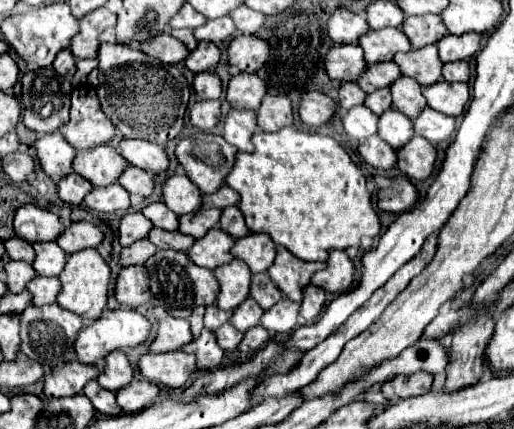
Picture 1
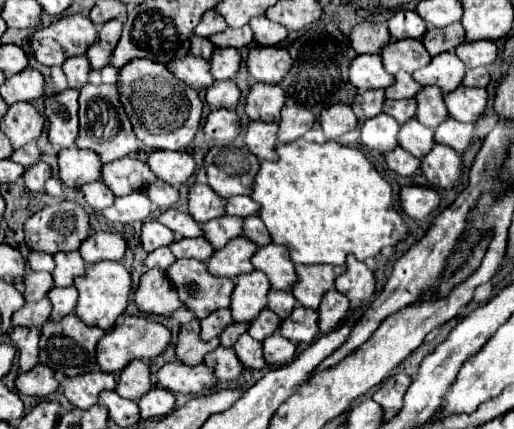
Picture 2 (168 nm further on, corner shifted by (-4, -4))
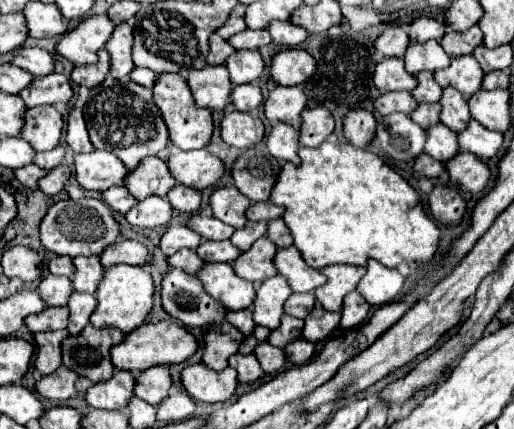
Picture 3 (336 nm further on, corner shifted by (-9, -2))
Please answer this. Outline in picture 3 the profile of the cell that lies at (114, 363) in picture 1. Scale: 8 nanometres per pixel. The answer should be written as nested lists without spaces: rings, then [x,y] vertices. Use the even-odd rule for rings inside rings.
[[[161,367],[159,369],[147,369],[147,373],[139,375],[139,385],[135,387],[135,395],[143,401],[147,401],[149,405],[159,405],[171,389],[173,381],[169,375],[169,367]]]

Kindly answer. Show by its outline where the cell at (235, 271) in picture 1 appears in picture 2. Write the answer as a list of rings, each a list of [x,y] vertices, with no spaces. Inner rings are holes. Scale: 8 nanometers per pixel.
[[[250,271],[236,277],[236,285],[232,291],[230,311],[234,321],[246,321],[250,323],[254,317],[258,317],[258,311],[266,307],[266,291],[270,289],[270,283],[262,271]]]

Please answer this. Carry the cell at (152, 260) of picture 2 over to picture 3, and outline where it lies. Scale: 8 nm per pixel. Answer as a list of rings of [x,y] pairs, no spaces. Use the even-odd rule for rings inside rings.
[[[181,249],[179,253],[171,255],[167,261],[171,267],[179,267],[189,275],[197,275],[205,265],[205,261],[195,251],[189,251],[189,249]]]

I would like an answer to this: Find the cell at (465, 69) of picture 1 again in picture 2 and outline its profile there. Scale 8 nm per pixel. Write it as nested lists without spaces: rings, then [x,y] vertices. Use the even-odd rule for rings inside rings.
[[[476,67],[476,69],[468,69],[464,79],[462,79],[462,85],[466,87],[486,87],[490,81],[490,73],[486,67]]]

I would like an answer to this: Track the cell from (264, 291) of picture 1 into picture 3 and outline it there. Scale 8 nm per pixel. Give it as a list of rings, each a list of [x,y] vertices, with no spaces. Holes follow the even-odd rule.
[[[293,293],[285,303],[285,313],[303,319],[313,311],[315,303],[317,303],[315,293]]]

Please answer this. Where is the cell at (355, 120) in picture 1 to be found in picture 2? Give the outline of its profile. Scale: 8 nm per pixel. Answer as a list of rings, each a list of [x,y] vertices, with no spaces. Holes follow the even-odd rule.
[[[380,113],[372,119],[366,119],[360,127],[362,143],[368,149],[376,149],[380,153],[386,153],[398,145],[398,141],[396,141],[398,127],[400,125],[396,123],[396,119],[390,115],[384,115],[384,113]]]

